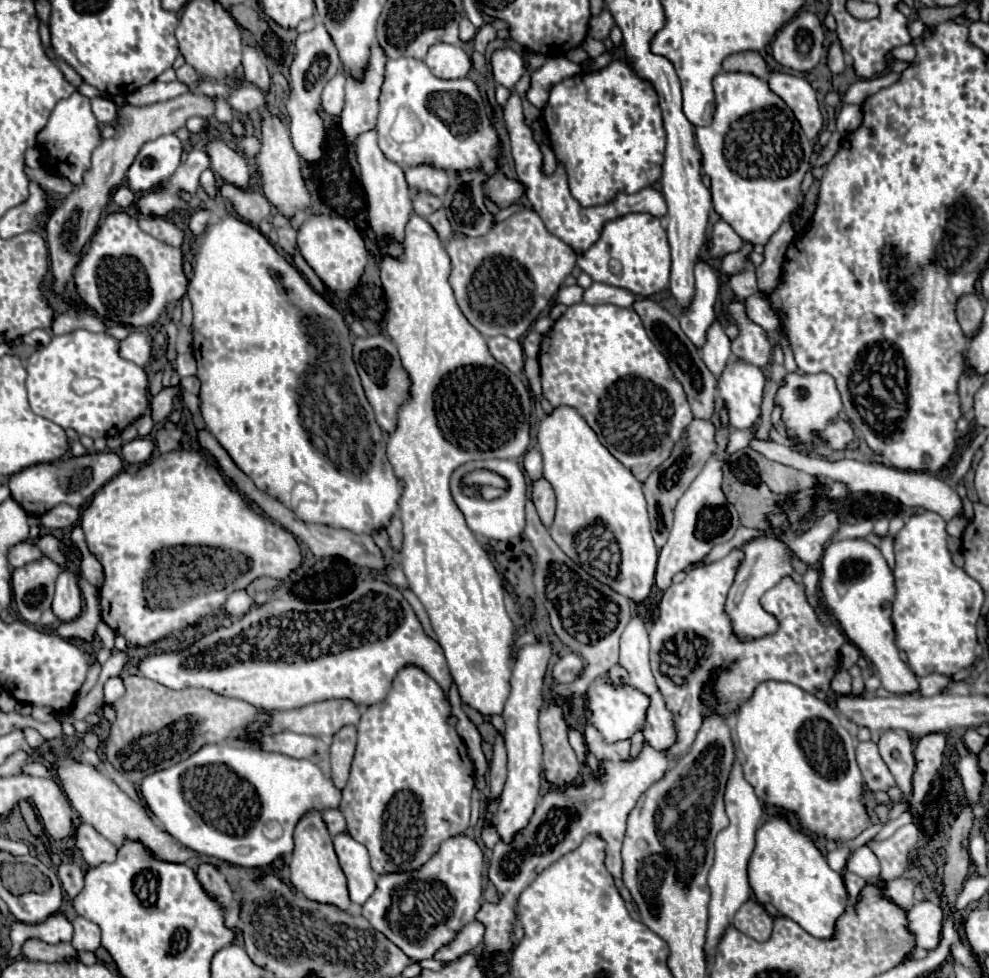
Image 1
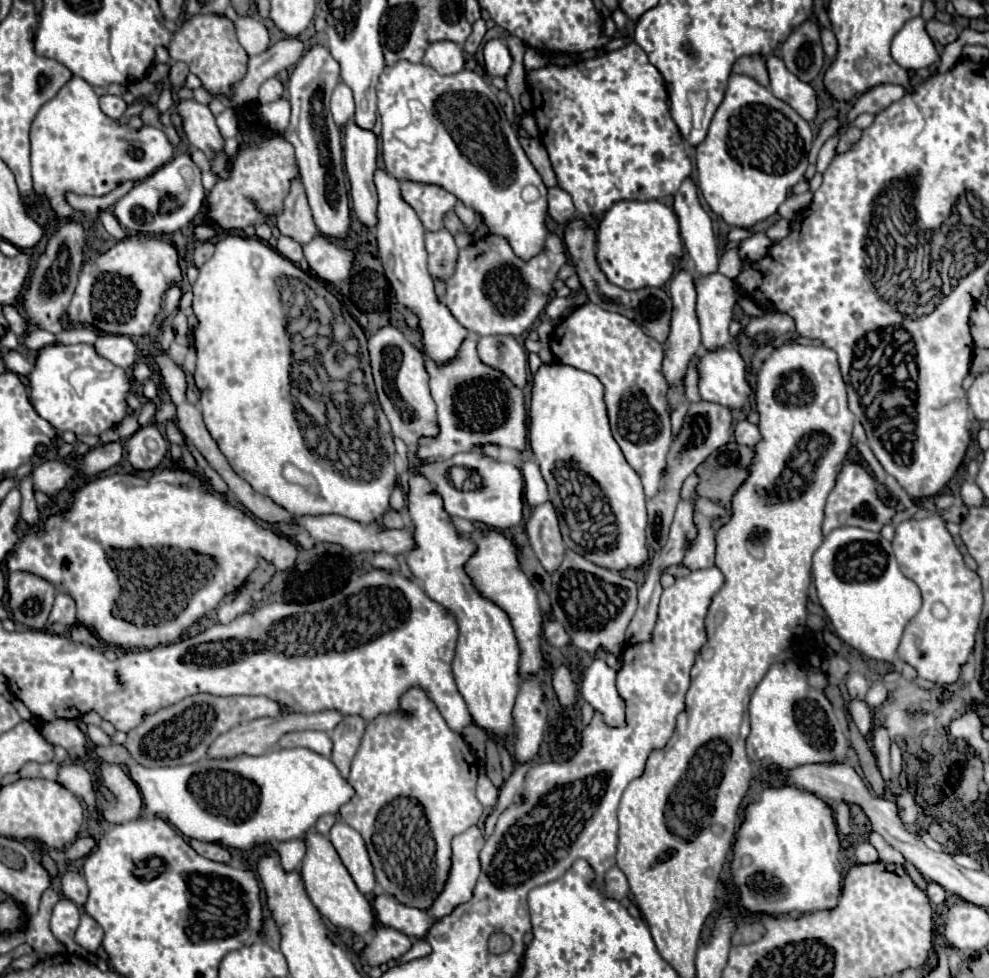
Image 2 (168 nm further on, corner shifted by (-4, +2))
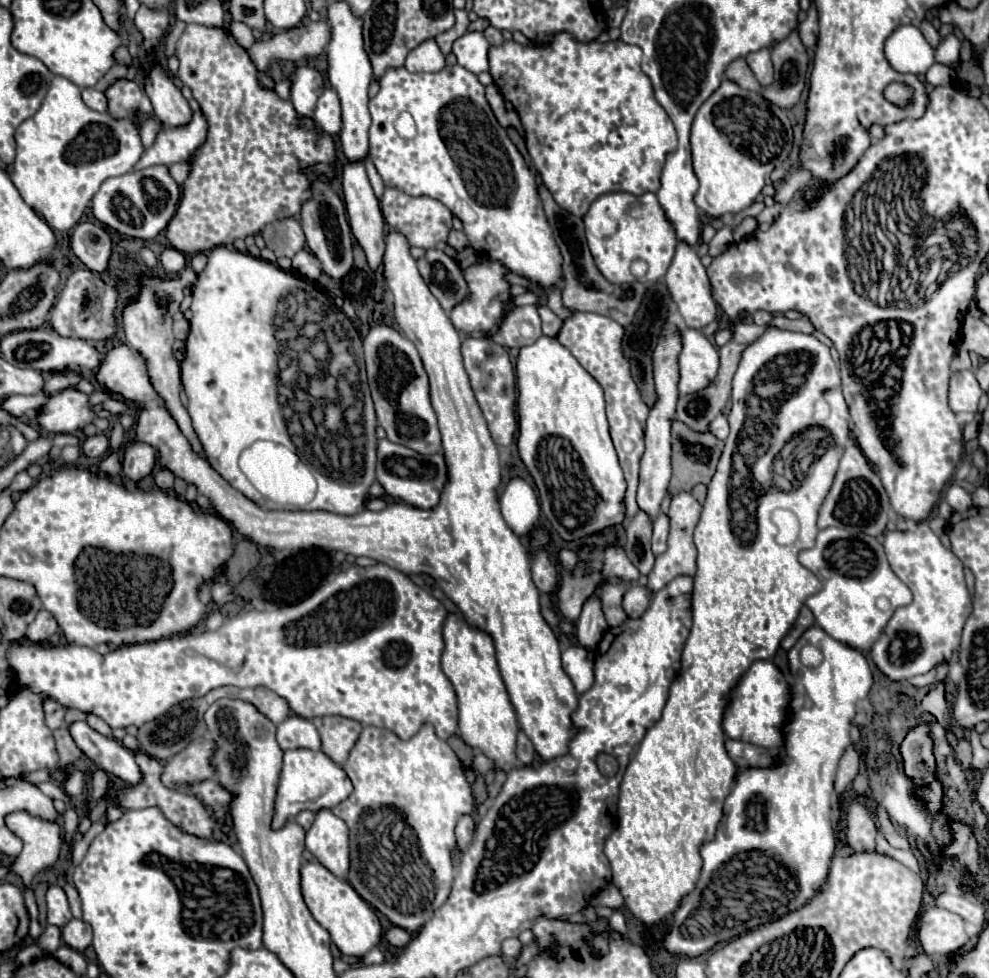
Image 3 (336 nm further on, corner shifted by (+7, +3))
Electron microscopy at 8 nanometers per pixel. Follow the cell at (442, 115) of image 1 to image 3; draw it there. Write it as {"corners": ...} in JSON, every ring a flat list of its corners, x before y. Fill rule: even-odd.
{"corners":[[447,65,443,67,441,71,437,73,409,73,405,67,399,67,399,69,389,69,381,81,379,81,381,89,379,93,369,101,369,111,371,111,371,117,373,117,373,125,371,125,371,131,369,131,369,141,371,141,371,161,373,165,377,167,383,183,387,187,393,187,393,189,399,189,411,197,433,197,437,201,441,201,445,207,451,209,453,215,457,215,463,223,463,231,471,243,471,247,483,255,487,255,489,259,493,261,501,261,511,273,515,275,521,275,521,277,527,277,529,281,541,285,543,289,551,289,551,287,557,287,561,281,563,281,563,273,561,273,561,265,563,265,563,259,559,259,559,247,551,235,551,225,547,223,547,217,545,217,545,211,543,211,543,203,539,199,539,193,537,193,537,183,535,183,535,177,533,173,529,171,525,159,521,157,521,153,517,151,517,147,511,143,511,139,507,137,507,131,497,123,487,99,485,99,485,87,477,81,477,77,467,71,465,67,461,65],[401,111,407,111,411,113,411,117,415,119,415,127,417,127,417,135,413,139,405,139,397,133,395,129,395,121,397,117,401,115]]}

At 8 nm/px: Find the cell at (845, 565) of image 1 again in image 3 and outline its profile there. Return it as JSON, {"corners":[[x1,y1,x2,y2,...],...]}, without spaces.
{"corners":[[827,527,819,531,815,547,799,553,799,563,815,573,823,585,819,593,805,601,817,625,833,639,859,651,867,651,879,639,893,611,913,599,911,589,891,571,883,545,871,535]]}

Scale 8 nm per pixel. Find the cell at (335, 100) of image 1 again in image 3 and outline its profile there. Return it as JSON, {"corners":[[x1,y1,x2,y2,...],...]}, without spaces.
{"corners":[[325,89,319,97,315,107,315,121,329,135,337,135,341,131,341,105,333,89]]}

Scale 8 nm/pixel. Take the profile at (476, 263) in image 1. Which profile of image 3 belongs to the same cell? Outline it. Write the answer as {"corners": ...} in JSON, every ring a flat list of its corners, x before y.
{"corners":[[483,257,483,263,473,265,469,269,465,269,465,279,469,283,469,299,465,299,463,303,459,303,451,313,453,313,453,325,457,331,461,333,473,333,473,331,481,331,487,333,491,331,505,315,505,305,511,301,509,295,509,283,505,281,505,267,497,261,491,261,487,257]]}

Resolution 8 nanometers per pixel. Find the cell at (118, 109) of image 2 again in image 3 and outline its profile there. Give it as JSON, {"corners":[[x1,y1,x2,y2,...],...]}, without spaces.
{"corners":[[83,89,81,95,83,95,85,105,91,107,93,111,99,111,99,113,105,113,105,111,107,111,107,99,105,99,103,91,97,91,97,89]]}

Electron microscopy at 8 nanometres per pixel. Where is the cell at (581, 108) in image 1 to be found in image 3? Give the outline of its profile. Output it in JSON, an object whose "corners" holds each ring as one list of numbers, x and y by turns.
{"corners":[[559,31,551,35,549,41,535,41,533,45,503,41,489,49,489,73,521,119,527,151,543,185,559,207,571,211,575,217,583,217,589,205,605,193,655,193,665,157,677,147,675,127,655,101,651,81,641,71,641,55,643,51,639,47,623,43,621,39,583,43,567,31]]}

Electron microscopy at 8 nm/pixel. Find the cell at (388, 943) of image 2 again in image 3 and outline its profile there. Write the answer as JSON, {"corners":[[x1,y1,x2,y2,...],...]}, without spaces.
{"corners":[[391,927,391,929,385,933,385,937,387,937,387,941,389,941,393,947,399,947,399,949,405,949,407,943,413,939,413,935,407,933,407,931,401,929,401,927]]}

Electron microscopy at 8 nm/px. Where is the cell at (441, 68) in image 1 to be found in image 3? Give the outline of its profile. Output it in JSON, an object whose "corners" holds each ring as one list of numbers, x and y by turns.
{"corners":[[433,39,423,41,419,47,415,47,405,61,407,71,441,71,445,67,445,57,439,51,437,43]]}

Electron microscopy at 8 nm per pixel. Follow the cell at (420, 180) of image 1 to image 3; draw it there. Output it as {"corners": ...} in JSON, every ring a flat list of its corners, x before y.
{"corners":[[385,189,385,195,381,199,381,211,387,225,393,231,405,235,409,245,415,245,415,247,431,249,437,243,447,241,447,235,451,231,451,219,453,219,451,211,441,201,431,197,411,197,399,189]]}

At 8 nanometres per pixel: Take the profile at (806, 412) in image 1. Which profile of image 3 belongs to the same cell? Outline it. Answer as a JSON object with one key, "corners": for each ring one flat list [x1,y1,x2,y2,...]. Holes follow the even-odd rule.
{"corners":[[769,325,763,335,741,353,733,377,727,421,731,431,725,439,723,455,709,483,701,519,695,529,699,555,691,595,693,627,683,649,681,673,671,685,663,717,647,731,625,771,619,793,617,825,605,841,605,855,615,875,613,883,625,897,629,911,647,927,661,927,679,907,679,901,693,891,703,863,699,847,705,839,709,841,715,837,725,797,735,781,737,769,725,751,725,735,721,729,729,691,753,661,771,659,775,655,805,599,821,587,821,581,797,561,797,555,815,545,815,535,819,533,817,513,831,489,849,439,849,407,841,393,839,367,833,361,829,347,813,335],[775,509,789,509,799,519,799,537,793,545,773,545,771,511]]}

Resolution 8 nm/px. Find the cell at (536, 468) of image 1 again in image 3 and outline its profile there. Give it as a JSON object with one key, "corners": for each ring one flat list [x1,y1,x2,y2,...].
{"corners":[[515,477,505,487,501,499,501,513,511,531,519,537,527,537,531,533,531,527,535,527,539,519,539,501,531,485,527,485,523,479]]}

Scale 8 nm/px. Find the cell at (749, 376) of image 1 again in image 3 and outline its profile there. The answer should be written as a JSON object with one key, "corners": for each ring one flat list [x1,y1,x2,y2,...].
{"corners":[[681,329,683,349,679,353,679,395,707,387,719,369,717,349,697,329]]}

